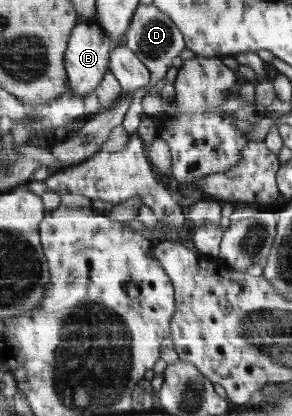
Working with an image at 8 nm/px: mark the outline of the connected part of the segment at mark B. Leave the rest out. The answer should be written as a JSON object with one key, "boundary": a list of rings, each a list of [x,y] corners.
{"boundary":[[[79,18],[81,22],[74,28],[73,34],[69,41],[69,48],[66,51],[66,69],[69,74],[70,89],[68,92],[85,99],[88,94],[95,92],[102,82],[105,80],[106,74],[110,71],[111,52],[114,50],[112,40],[107,36],[102,24],[98,22],[98,18],[94,20],[90,18]]]}

